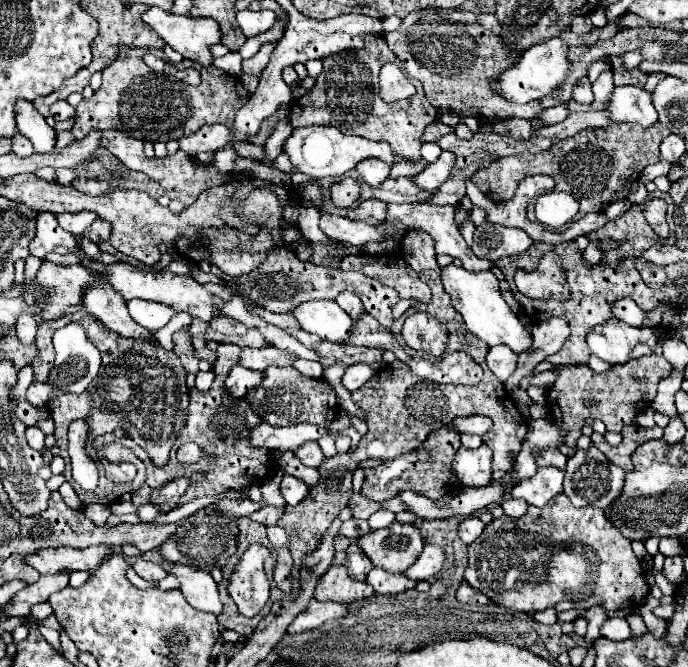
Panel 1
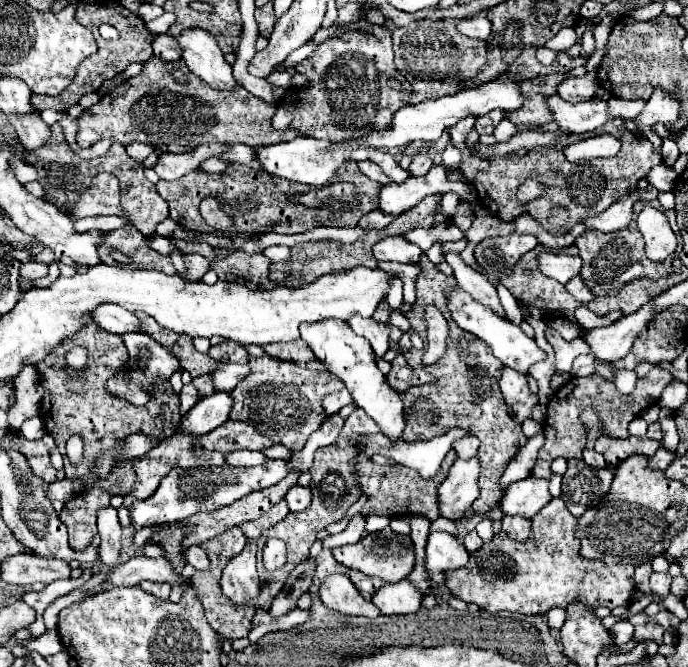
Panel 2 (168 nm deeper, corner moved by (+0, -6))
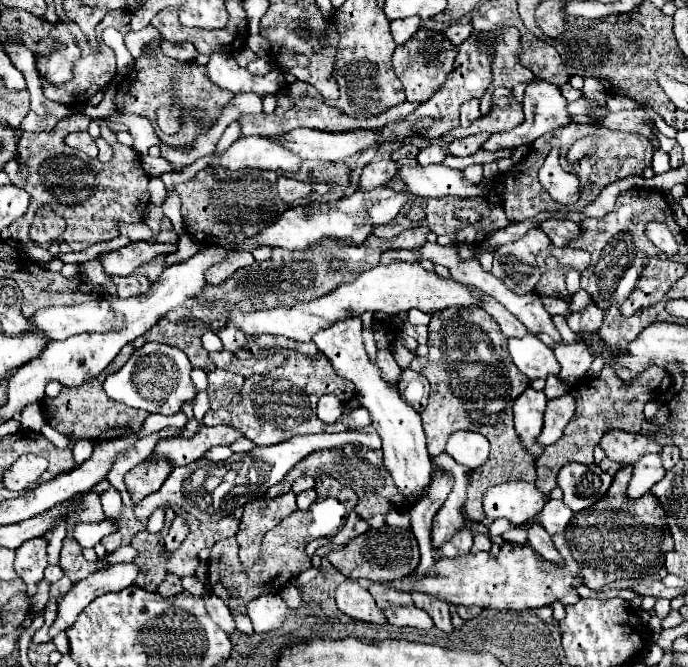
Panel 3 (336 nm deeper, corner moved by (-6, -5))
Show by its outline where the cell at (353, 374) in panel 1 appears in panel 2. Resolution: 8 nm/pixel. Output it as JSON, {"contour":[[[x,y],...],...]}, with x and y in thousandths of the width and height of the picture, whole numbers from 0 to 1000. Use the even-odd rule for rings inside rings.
{"contour":[[[500,582],[494,588],[485,588],[485,591],[477,591],[471,600],[468,600],[468,609],[474,615],[474,621],[488,621],[497,609],[506,609],[512,606],[515,600],[509,597],[509,588]]]}

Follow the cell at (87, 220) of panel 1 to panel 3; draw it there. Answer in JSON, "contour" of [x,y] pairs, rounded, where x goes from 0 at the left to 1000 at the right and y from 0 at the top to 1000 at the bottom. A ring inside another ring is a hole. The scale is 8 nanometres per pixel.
{"contour":[[[192,334],[192,337],[174,337],[174,352],[186,355],[189,361],[218,361],[224,355],[221,343],[212,334]]]}

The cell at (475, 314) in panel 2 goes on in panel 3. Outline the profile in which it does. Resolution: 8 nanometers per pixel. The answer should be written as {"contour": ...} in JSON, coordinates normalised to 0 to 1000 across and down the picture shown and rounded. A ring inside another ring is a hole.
{"contour":[[[767,499],[759,508],[738,508],[738,526],[747,547],[773,571],[814,559],[802,523],[797,523],[776,499]]]}

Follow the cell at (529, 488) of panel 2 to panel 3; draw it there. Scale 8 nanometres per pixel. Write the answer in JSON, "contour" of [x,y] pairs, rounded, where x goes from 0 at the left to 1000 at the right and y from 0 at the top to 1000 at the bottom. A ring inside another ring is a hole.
{"contour":[[[741,721],[727,724],[703,742],[703,772],[709,778],[733,775],[744,787],[762,787],[770,775],[782,772],[794,754],[791,742],[776,724]]]}

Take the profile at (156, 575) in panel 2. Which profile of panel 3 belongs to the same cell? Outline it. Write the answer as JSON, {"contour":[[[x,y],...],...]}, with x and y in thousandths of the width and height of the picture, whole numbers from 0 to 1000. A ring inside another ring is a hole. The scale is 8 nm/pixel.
{"contour":[[[169,844],[105,877],[105,883],[90,895],[81,913],[81,931],[73,940],[73,955],[81,955],[81,949],[105,940],[110,925],[131,907],[131,901],[137,901],[151,889],[177,886],[180,880],[195,874],[198,862],[201,850],[195,844]]]}

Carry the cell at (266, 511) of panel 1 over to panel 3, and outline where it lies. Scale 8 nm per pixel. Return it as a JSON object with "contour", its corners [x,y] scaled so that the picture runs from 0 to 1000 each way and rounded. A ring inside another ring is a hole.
{"contour":[[[424,736],[390,748],[372,748],[355,760],[355,772],[349,778],[349,793],[343,799],[349,817],[349,841],[363,850],[378,829],[378,811],[390,793],[398,793],[413,775],[430,766],[430,742]]]}

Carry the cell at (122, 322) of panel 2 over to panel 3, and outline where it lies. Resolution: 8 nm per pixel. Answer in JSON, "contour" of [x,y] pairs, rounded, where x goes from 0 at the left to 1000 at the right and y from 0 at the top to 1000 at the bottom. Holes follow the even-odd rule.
{"contour":[[[154,448],[125,451],[122,457],[108,460],[67,460],[55,463],[49,469],[49,478],[55,493],[64,493],[70,499],[70,508],[96,508],[102,502],[128,499],[128,496],[154,496],[154,493],[177,493],[180,481],[177,475],[169,475],[157,463]]]}

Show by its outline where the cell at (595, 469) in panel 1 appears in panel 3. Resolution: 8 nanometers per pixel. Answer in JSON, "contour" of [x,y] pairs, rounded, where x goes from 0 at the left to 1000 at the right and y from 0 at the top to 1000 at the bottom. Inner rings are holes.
{"contour":[[[826,694],[811,709],[811,727],[820,736],[820,754],[831,766],[846,766],[863,757],[887,730],[890,715],[866,694]]]}

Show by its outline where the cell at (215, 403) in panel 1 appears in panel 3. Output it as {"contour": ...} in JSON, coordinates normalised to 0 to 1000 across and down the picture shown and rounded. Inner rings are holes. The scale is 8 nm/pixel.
{"contour":[[[230,691],[230,703],[227,700],[221,700],[221,703],[209,703],[209,700],[192,703],[180,715],[180,724],[183,724],[189,745],[195,751],[203,751],[215,739],[224,739],[227,733],[233,733],[233,727],[238,724],[238,715],[244,715],[247,706],[250,706],[250,697],[233,694],[233,691]]]}

